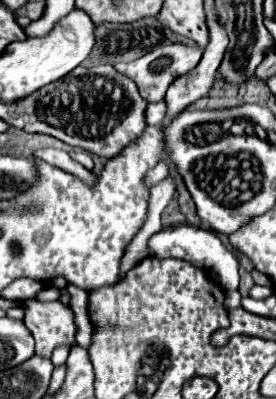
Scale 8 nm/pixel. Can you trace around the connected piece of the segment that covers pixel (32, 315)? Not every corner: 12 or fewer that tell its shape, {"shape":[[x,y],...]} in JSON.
{"shape":[[60,300],[24,302],[36,354],[74,344],[74,314]]}

